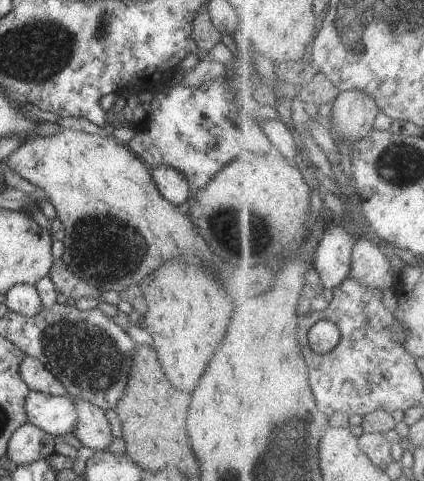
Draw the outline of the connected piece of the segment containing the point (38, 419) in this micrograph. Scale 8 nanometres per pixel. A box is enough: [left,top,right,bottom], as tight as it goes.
[24,390,77,438]

